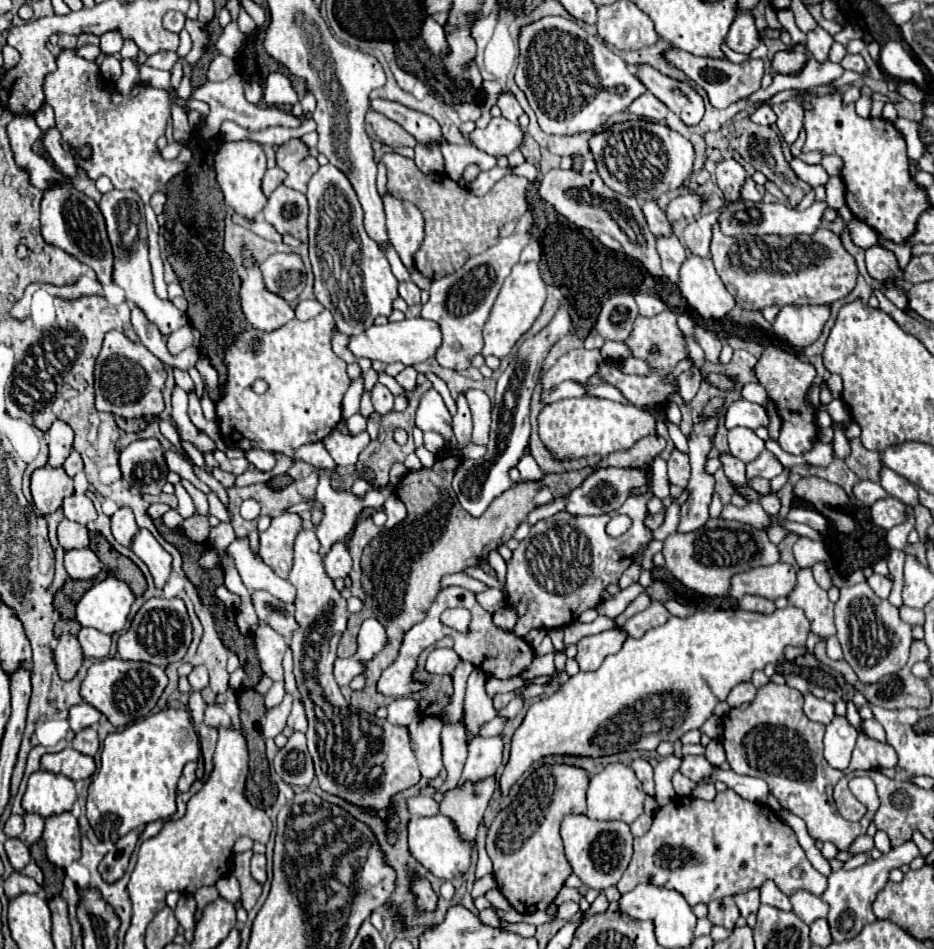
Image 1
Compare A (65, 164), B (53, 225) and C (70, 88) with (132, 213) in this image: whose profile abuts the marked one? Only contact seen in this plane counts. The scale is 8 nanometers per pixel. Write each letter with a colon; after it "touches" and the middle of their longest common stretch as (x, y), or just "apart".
A: apart
B: touches (107, 236)
C: touches (134, 191)

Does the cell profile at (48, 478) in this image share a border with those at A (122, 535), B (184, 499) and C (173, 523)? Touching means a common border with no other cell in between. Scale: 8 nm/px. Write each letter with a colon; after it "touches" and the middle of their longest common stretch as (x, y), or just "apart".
A: apart
B: apart
C: apart

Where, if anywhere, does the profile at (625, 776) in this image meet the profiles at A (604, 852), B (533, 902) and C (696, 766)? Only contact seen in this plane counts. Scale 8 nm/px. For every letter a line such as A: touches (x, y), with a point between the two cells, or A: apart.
A: touches (605, 820)
B: touches (585, 794)
C: apart

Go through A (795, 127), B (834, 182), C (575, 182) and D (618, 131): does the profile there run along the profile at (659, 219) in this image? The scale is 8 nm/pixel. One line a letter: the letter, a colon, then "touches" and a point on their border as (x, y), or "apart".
A: apart
B: apart
C: touches (646, 220)
D: touches (649, 199)

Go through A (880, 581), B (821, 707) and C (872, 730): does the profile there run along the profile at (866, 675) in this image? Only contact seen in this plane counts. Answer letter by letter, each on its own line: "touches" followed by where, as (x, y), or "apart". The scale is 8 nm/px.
A: touches (874, 592)
B: apart
C: apart

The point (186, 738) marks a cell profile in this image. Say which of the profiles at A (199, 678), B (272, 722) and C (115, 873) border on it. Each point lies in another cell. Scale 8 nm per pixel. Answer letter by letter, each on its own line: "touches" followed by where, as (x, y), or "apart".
A: apart
B: apart
C: touches (125, 835)

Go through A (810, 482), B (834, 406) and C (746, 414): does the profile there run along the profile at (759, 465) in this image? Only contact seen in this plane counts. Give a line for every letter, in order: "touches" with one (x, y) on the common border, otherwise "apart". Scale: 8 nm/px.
A: apart
B: apart
C: apart

